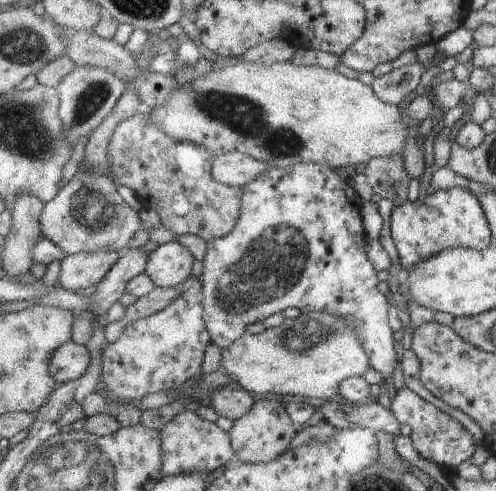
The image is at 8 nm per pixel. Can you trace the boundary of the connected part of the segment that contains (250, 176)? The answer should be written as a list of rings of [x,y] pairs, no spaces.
[[[234,151],[215,157],[212,172],[214,180],[220,184],[242,188],[265,173],[269,167],[271,165]]]

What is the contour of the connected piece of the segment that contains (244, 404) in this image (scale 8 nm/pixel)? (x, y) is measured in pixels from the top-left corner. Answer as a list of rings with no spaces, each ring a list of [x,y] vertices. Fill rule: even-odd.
[[[237,384],[211,392],[208,403],[215,408],[218,415],[233,422],[252,412],[256,404],[251,393]]]

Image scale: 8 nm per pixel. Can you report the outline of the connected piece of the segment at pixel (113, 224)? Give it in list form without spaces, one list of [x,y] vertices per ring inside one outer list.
[[[81,167],[59,192],[57,198],[44,205],[40,218],[42,234],[63,248],[67,255],[81,252],[95,252],[95,250],[117,250],[120,254],[129,251],[129,242],[135,234],[143,229],[140,212],[129,207],[110,176],[97,172],[95,168]]]

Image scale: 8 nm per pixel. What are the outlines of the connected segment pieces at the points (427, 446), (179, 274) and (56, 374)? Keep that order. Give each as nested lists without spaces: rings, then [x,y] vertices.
[[[407,387],[402,388],[397,391],[394,397],[391,397],[391,401],[391,412],[398,419],[398,422],[401,425],[410,426],[411,433],[407,438],[410,439],[413,449],[421,458],[432,461],[439,466],[457,469],[461,464],[470,461],[473,454],[477,452],[479,444],[475,442],[473,434],[467,428],[463,428],[463,424],[459,420],[441,412],[435,404],[429,404],[413,390]]]
[[[173,241],[159,245],[150,254],[146,274],[156,287],[179,288],[192,278],[195,260],[182,243]]]
[[[69,341],[59,347],[49,362],[49,372],[59,384],[79,380],[91,366],[91,352],[87,345]]]

